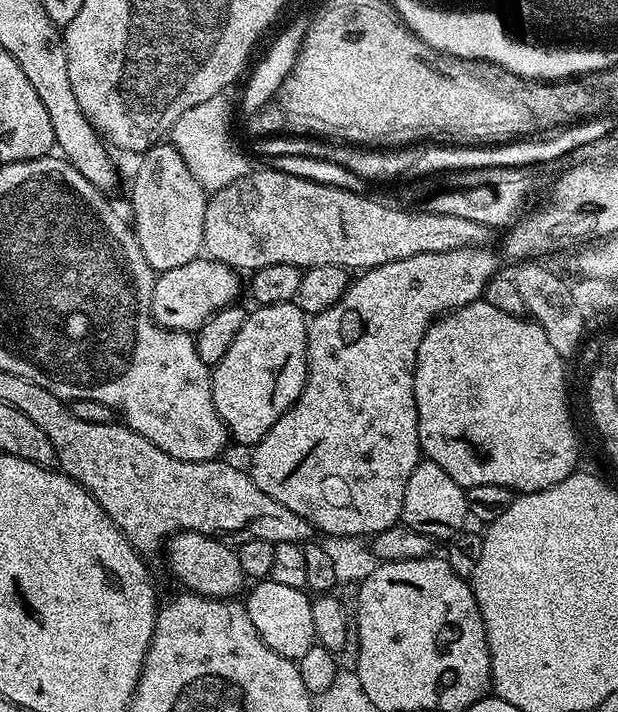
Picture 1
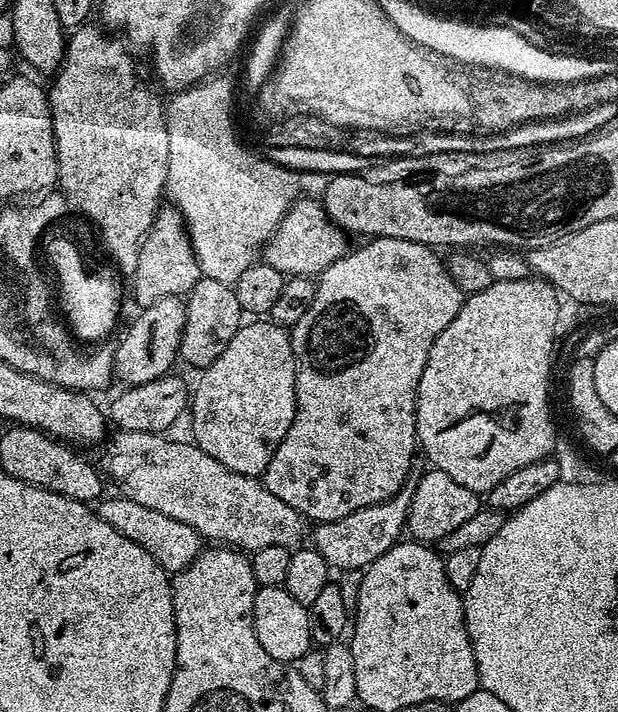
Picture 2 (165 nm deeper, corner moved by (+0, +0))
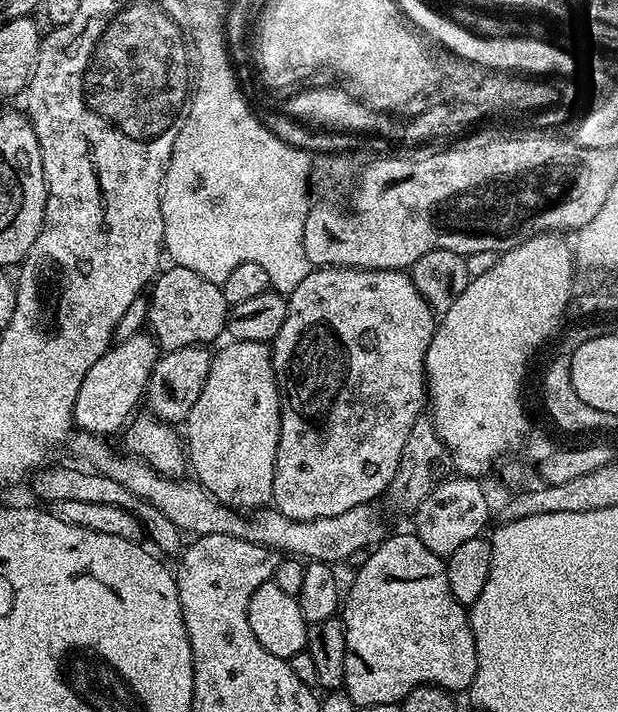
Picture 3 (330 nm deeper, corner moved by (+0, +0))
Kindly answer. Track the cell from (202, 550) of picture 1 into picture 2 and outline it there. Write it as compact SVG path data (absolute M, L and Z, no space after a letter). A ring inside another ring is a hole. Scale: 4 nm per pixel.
M115 494L107 500L101 499L95 505L94 511L102 522L114 526L118 534L130 538L130 542L138 542L154 562L158 562L169 574L181 572L190 562L194 562L196 555L202 550L202 538L186 522L177 522L174 518L166 518L159 510L150 510L150 506L138 506L130 497L123 494Z

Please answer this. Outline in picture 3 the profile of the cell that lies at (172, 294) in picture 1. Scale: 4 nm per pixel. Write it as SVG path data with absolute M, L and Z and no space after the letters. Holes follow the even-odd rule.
M141 334L134 338L116 340L108 352L102 354L98 362L90 366L90 370L86 370L86 378L82 378L72 415L75 427L79 431L89 432L91 436L105 438L111 437L111 432L119 433L137 411L136 403L145 399L148 379L161 355L161 349L151 335Z

